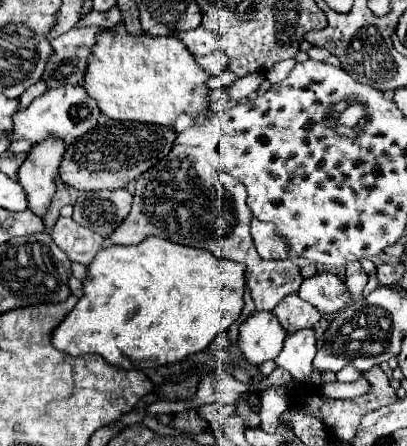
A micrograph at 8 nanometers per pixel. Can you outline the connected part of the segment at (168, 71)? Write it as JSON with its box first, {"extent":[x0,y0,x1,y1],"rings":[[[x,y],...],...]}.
{"extent":[83,22,209,126],"rings":[[[121,22],[115,28],[97,34],[97,42],[83,76],[83,86],[99,104],[99,110],[113,120],[173,126],[175,118],[183,112],[199,116],[209,110],[207,78],[209,76],[177,36],[151,36],[147,32],[133,36]]]}

